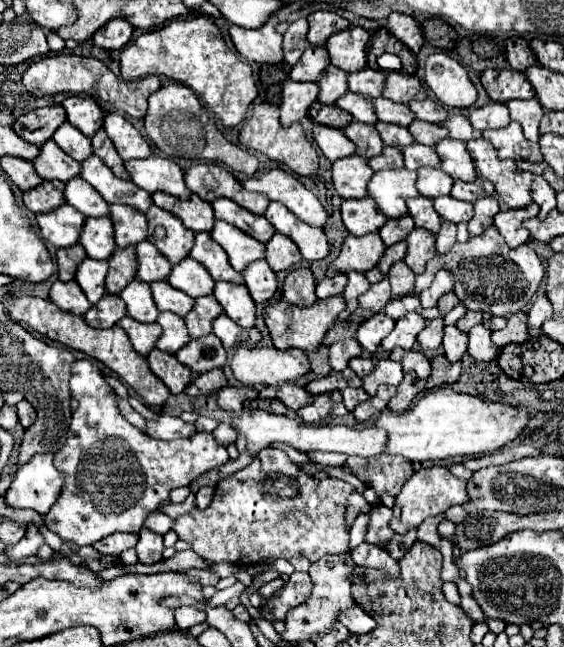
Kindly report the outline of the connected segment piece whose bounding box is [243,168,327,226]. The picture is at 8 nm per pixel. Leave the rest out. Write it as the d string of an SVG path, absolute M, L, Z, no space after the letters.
M273 168L259 178L247 178L243 186L251 192L261 192L269 200L281 202L299 220L311 226L323 226L327 212L313 192L309 192L295 176L281 168Z

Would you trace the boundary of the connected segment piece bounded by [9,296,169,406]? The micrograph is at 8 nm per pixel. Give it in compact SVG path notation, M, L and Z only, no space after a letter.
M21 296L13 302L11 310L9 310L11 318L15 322L25 322L29 324L33 330L37 330L39 334L57 340L69 348L81 350L87 356L103 362L107 368L111 368L131 390L135 390L149 406L161 406L167 398L169 398L169 390L167 386L157 380L157 376L153 376L153 372L149 370L149 366L145 364L145 356L137 354L127 338L127 334L123 332L121 326L113 326L107 330L97 330L97 328L89 328L83 320L83 316L65 312L61 308L57 308L51 300L43 300L43 298L35 298L35 296Z

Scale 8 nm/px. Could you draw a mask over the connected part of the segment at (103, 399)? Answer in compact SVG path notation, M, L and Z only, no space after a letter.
M81 358L71 364L69 390L71 390L71 398L79 402L75 410L75 426L73 430L67 432L67 440L63 448L55 454L55 464L57 468L61 468L65 476L65 484L59 500L45 514L45 526L51 532L59 534L63 540L85 546L115 532L139 532L145 518L151 512L157 512L169 500L169 492L173 488L189 486L201 474L207 474L209 470L229 460L227 450L215 440L211 432L207 434L197 432L189 440L171 440L171 442L153 440L143 432L139 432L121 416L117 406L117 394L105 382L103 372L89 360Z

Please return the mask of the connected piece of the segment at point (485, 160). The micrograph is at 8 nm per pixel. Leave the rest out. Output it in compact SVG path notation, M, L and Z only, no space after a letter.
M485 138L469 140L467 150L473 158L477 176L489 180L495 186L495 192L505 200L509 208L525 208L533 202L531 172L519 170L513 160L499 160L495 148Z

